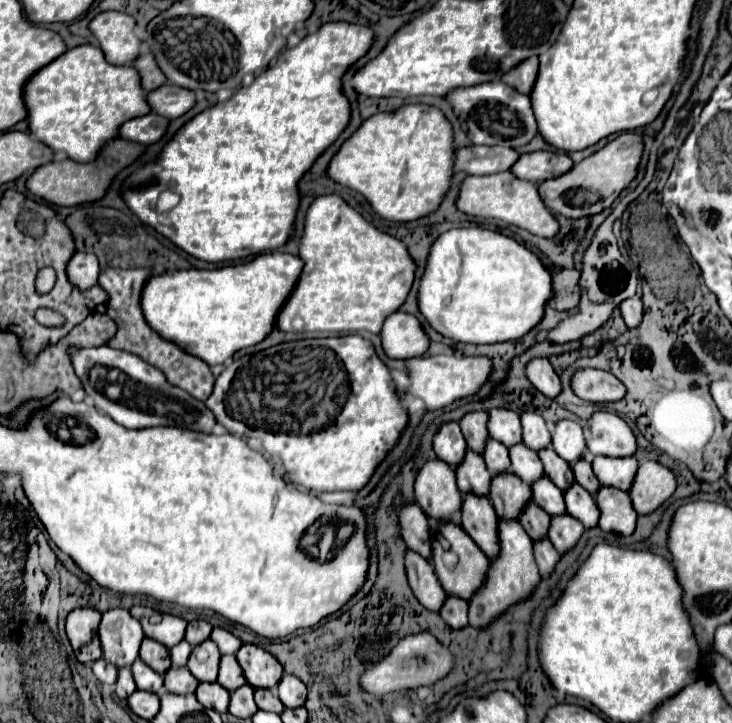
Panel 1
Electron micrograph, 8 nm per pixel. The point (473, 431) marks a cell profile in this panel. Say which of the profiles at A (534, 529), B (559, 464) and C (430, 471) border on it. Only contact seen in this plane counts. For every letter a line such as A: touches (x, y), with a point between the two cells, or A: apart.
A: apart
B: apart
C: apart

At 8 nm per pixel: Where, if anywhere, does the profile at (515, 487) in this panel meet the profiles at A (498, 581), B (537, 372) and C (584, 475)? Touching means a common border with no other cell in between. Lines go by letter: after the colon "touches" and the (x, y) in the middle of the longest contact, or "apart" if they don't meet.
A: touches (508, 520)
B: apart
C: apart

